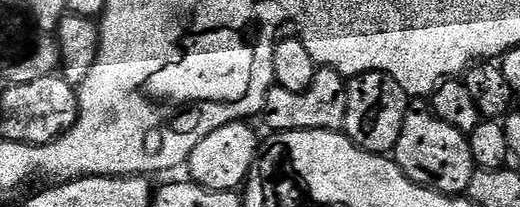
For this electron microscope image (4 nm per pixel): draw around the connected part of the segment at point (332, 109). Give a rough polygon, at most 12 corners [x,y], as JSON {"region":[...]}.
{"region":[[320,67],[310,89],[273,85],[264,95],[269,132],[339,131],[345,76]]}

